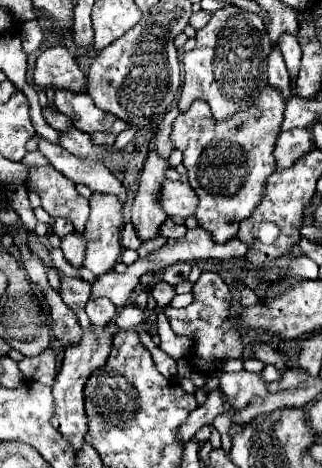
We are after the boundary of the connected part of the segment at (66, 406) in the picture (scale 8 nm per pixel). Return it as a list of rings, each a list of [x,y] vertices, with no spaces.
[[[114,323],[106,325],[104,329],[98,327],[88,327],[82,335],[82,341],[74,347],[68,347],[62,359],[62,367],[54,379],[52,385],[52,395],[54,395],[54,427],[70,441],[70,445],[78,451],[84,445],[84,435],[86,435],[86,427],[88,427],[88,417],[84,413],[84,385],[90,379],[90,373],[96,373],[96,369],[100,369],[110,351],[112,351],[112,335],[116,333]]]

